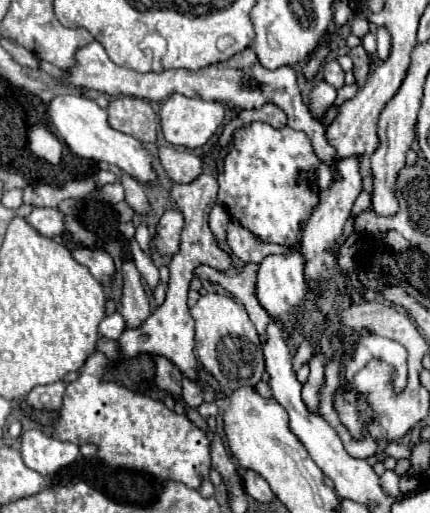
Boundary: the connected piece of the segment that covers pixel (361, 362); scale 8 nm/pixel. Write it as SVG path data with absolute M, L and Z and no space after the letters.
M363 334L357 342L357 348L353 352L351 362L347 364L347 378L351 378L353 374L357 374L371 358L381 358L385 362L389 362L395 372L395 390L403 390L407 384L407 350L383 336L375 336L375 334Z

